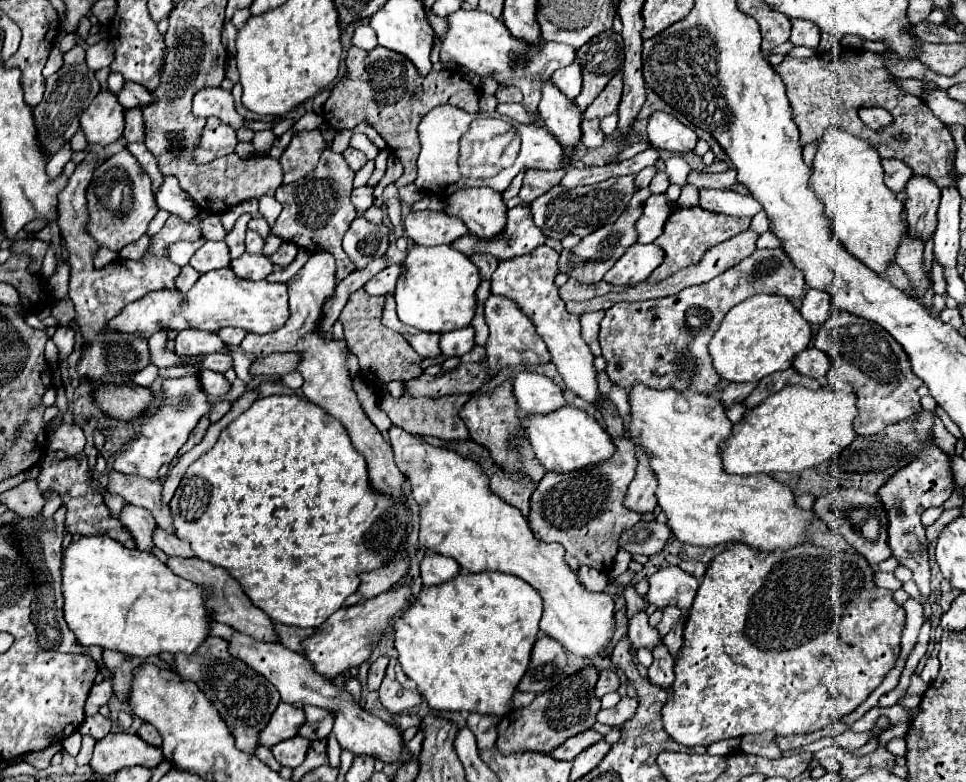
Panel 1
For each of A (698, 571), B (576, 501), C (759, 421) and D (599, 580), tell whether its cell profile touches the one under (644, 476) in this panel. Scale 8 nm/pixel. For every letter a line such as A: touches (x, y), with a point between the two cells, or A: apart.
A: apart
B: touches (629, 484)
C: apart
D: apart

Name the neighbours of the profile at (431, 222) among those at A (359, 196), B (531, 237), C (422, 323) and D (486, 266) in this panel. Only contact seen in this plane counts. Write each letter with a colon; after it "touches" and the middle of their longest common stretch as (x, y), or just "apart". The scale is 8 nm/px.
A: apart
B: touches (460, 238)
C: touches (432, 245)
D: apart

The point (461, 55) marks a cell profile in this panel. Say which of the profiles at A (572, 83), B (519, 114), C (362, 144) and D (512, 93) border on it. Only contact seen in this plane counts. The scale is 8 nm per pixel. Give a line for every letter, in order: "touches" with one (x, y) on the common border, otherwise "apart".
A: touches (561, 67)
B: touches (526, 109)
C: apart
D: touches (516, 86)

